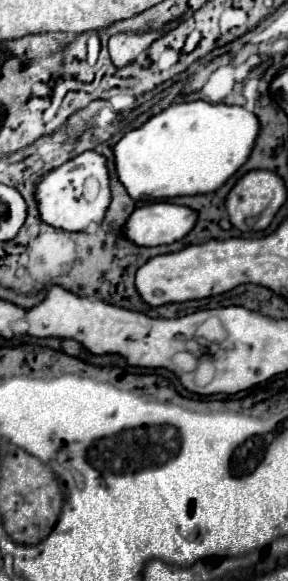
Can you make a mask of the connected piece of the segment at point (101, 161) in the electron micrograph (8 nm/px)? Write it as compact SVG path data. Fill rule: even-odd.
M90 150L90 152L84 152L84 154L64 162L62 166L46 172L36 182L34 198L36 198L36 204L38 204L40 220L54 226L54 228L62 228L62 230L68 230L68 232L78 232L78 230L86 230L86 226L90 222L102 222L104 212L110 204L106 158L102 154L98 154L96 150ZM88 178L96 178L96 182L98 182L98 194L96 194L94 200L84 198L84 186L86 186Z

